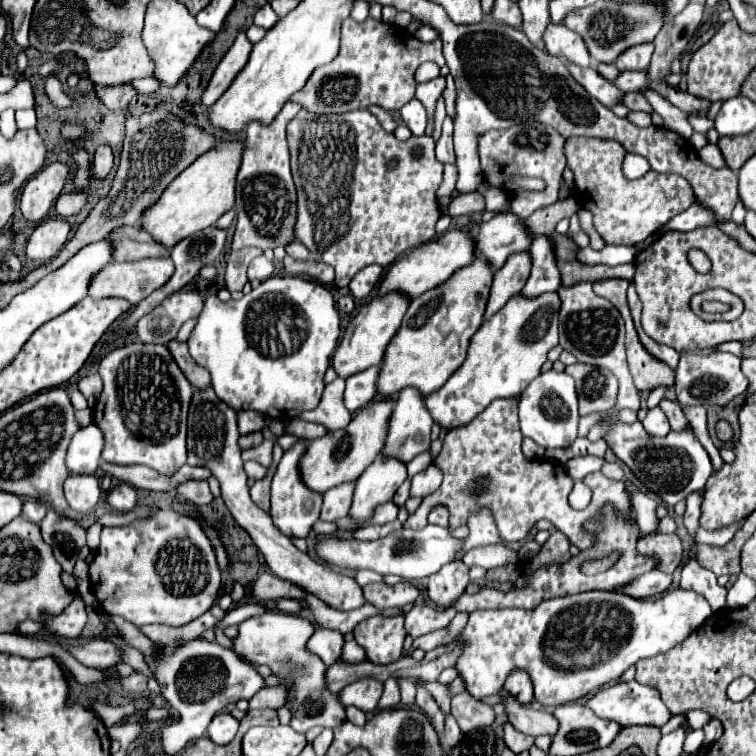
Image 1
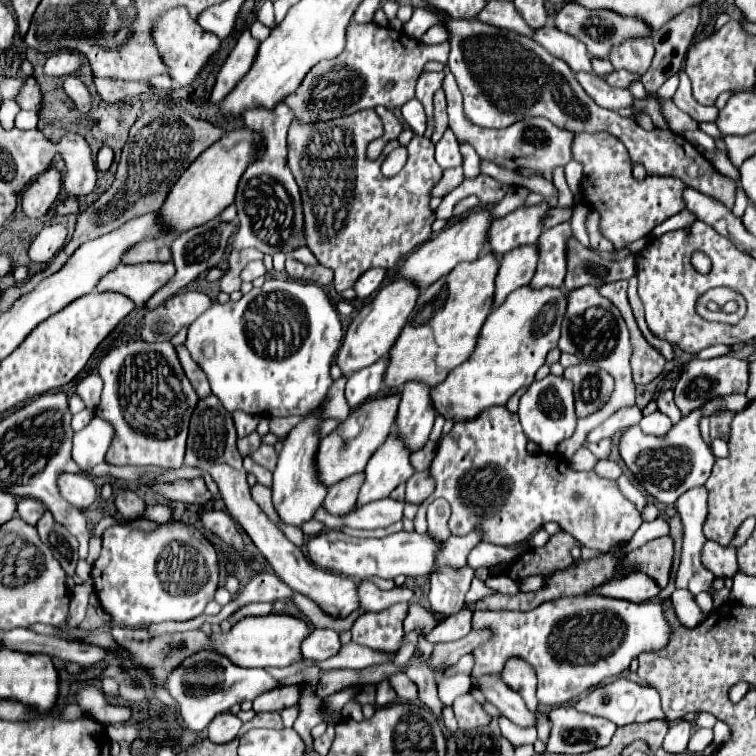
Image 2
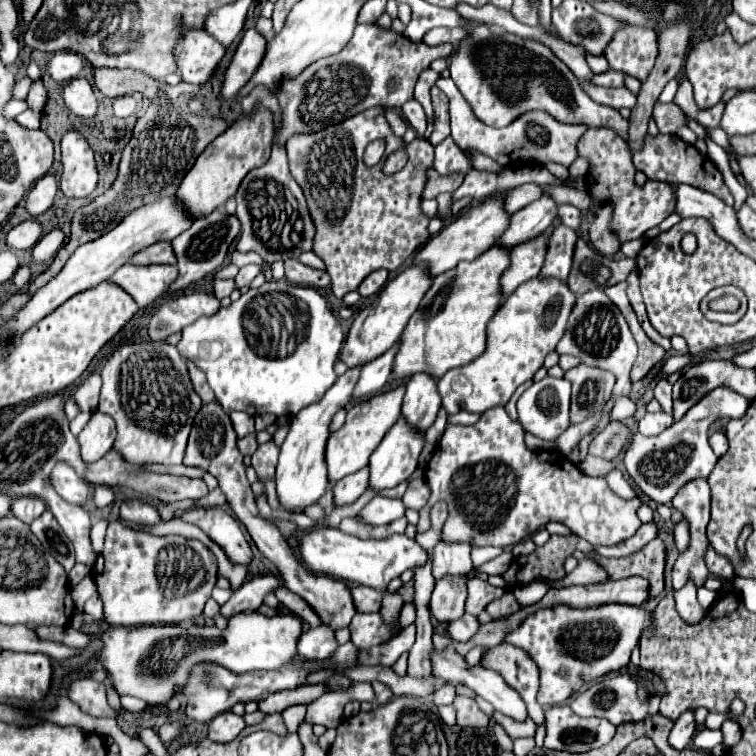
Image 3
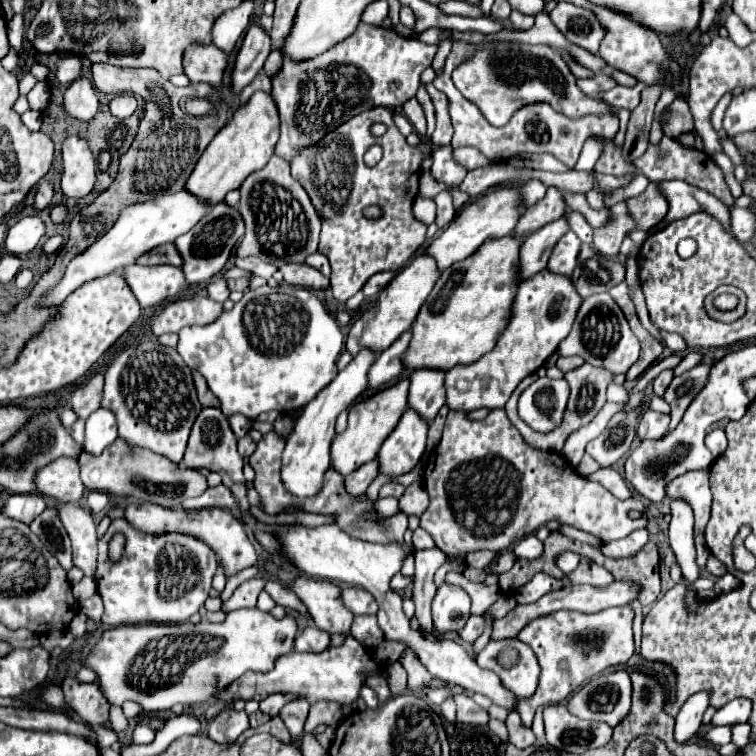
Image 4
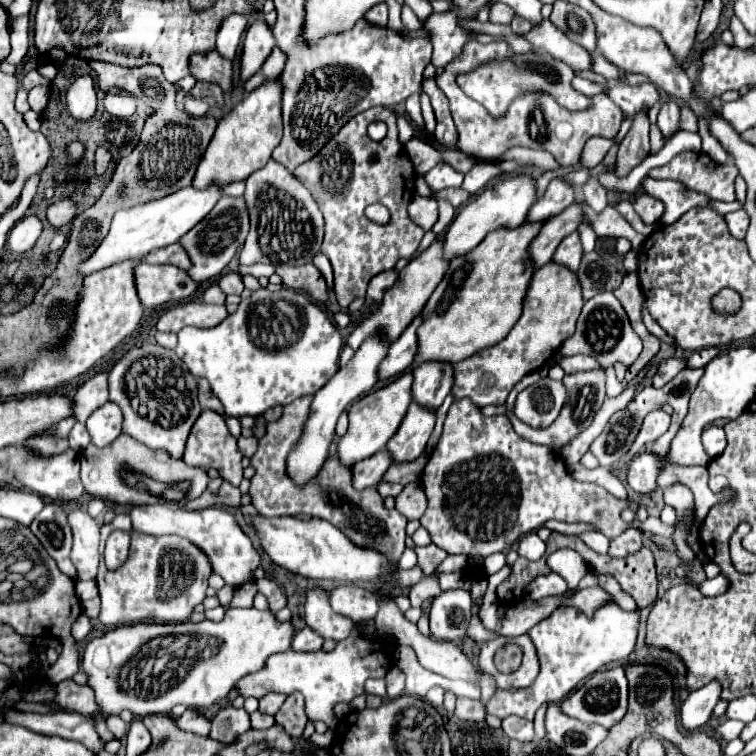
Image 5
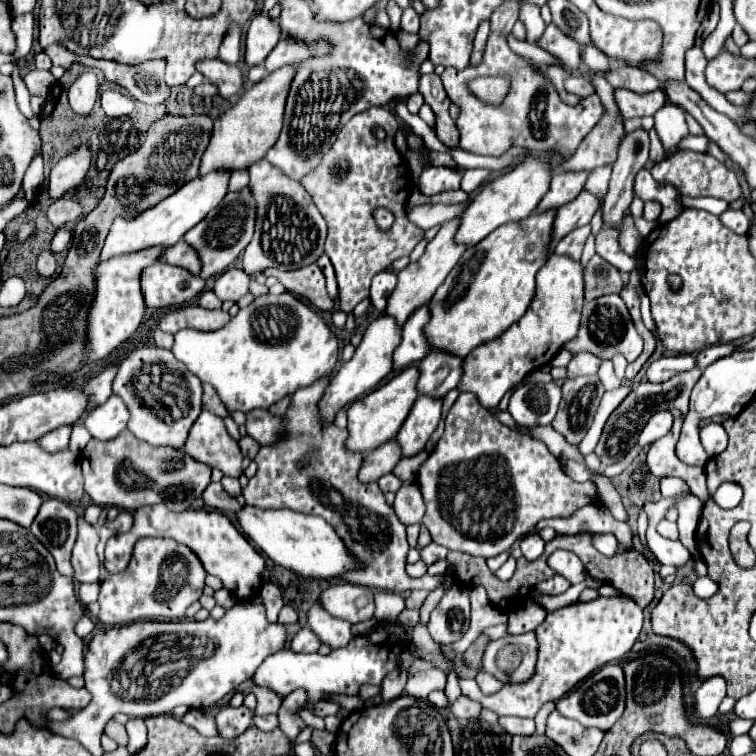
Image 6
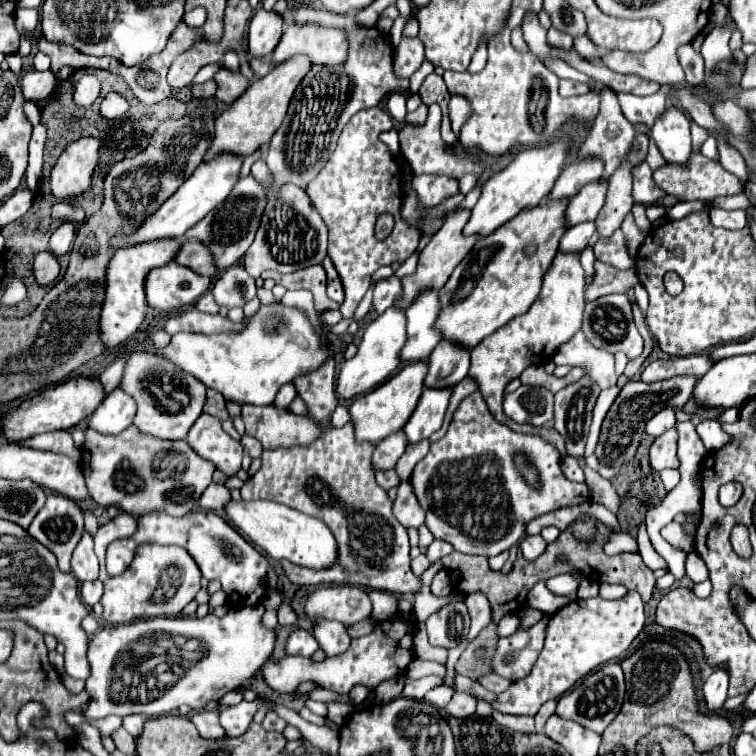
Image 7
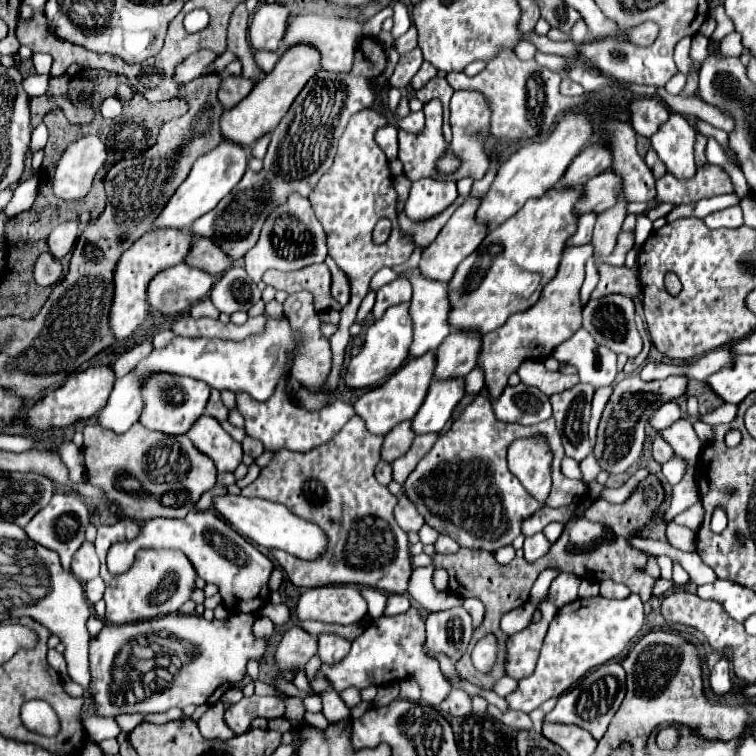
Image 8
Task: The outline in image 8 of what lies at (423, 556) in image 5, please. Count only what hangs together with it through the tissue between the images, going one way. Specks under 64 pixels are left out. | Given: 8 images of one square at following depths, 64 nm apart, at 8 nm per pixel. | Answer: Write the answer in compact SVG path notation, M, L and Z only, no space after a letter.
M446 534L440 536L434 546L436 546L436 552L440 552L440 554L452 554L452 552L458 552L460 550L460 544L456 544L456 540L452 540Z

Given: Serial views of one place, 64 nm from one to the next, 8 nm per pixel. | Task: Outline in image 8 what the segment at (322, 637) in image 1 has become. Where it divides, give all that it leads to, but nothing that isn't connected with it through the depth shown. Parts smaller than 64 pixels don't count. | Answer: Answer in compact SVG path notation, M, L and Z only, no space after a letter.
M292 626L284 632L278 648L276 648L276 666L280 672L288 672L288 668L302 670L306 662L316 654L318 638L308 634L300 626Z

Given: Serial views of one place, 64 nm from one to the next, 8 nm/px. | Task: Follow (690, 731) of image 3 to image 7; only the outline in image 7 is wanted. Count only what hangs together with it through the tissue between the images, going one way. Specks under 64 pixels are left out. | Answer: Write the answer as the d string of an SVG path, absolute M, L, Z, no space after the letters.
M714 668L714 672L704 682L704 698L710 712L722 708L728 698L728 672L724 672L724 668Z

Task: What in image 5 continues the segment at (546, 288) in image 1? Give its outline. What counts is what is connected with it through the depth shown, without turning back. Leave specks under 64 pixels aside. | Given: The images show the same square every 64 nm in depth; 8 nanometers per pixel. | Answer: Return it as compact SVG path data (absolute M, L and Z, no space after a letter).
M572 232L568 234L560 246L556 248L554 252L554 260L576 270L580 266L580 260L582 260L582 244L580 244L580 234L578 232Z

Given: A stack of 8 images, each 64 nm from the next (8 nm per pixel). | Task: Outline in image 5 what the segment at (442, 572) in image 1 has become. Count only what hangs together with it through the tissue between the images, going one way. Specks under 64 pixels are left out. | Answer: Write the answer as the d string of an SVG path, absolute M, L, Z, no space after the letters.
M464 588L446 590L434 598L430 610L430 634L436 640L460 640L470 624L470 594Z

